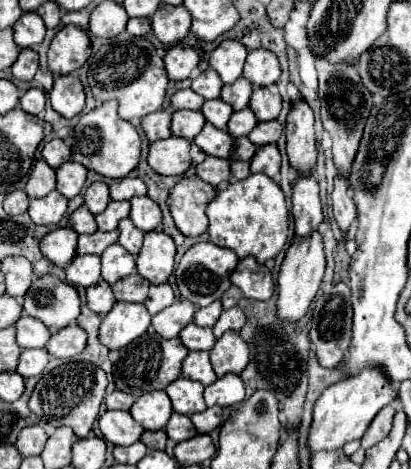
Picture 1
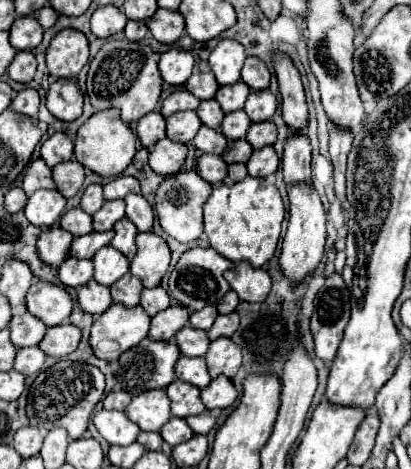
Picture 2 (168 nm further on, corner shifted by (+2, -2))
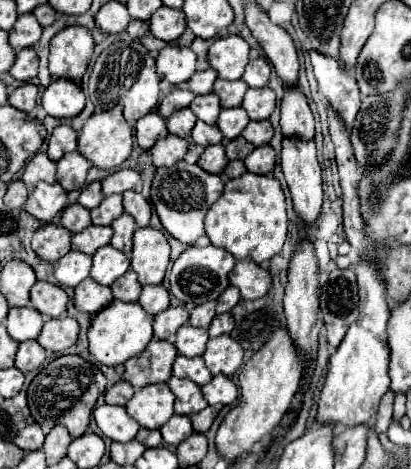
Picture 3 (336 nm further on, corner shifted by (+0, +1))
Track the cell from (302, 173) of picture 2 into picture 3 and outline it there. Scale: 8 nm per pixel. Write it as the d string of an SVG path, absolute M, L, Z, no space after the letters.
M290 88L284 92L280 108L282 108L280 128L288 140L300 142L314 140L314 116L298 88Z

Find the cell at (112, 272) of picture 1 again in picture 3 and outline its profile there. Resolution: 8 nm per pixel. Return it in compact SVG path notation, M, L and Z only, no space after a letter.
M108 244L108 246L102 246L102 248L94 254L94 264L92 264L90 276L92 276L96 282L100 282L100 284L110 286L110 284L112 284L116 278L120 278L128 268L130 268L130 258Z

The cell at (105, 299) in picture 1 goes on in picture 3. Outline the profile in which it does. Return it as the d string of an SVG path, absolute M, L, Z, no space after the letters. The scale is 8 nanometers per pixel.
M86 278L86 280L82 280L82 284L76 286L74 306L80 312L96 314L96 312L104 310L112 300L114 300L114 296L112 296L110 286L102 286L92 278Z

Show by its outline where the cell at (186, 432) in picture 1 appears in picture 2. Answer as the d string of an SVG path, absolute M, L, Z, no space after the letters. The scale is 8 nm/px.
M172 417L172 419L160 429L160 435L162 435L162 439L164 439L170 447L176 447L176 445L188 441L194 433L192 433L192 429L188 427L186 419Z

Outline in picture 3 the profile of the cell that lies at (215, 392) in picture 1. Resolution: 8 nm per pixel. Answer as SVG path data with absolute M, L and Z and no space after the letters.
M218 374L214 376L206 386L202 386L204 398L210 406L224 406L224 404L234 404L238 400L238 388L236 384L224 376Z

